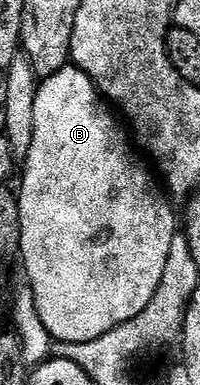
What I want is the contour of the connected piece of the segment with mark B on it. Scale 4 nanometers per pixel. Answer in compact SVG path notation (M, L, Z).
M71 64L63 66L58 72L45 77L37 88L37 99L34 102L34 138L28 157L22 162L24 179L18 186L20 199L20 249L19 257L24 257L24 270L28 273L26 282L32 286L38 316L41 317L49 336L56 342L82 342L85 338L97 338L104 331L113 330L138 316L154 300L158 288L162 284L162 272L166 272L166 259L170 256L170 243L178 233L178 214L172 211L173 203L169 195L162 189L161 183L154 177L153 171L140 163L141 155L134 149L133 139L129 131L120 127L121 119L110 109L96 85Z

